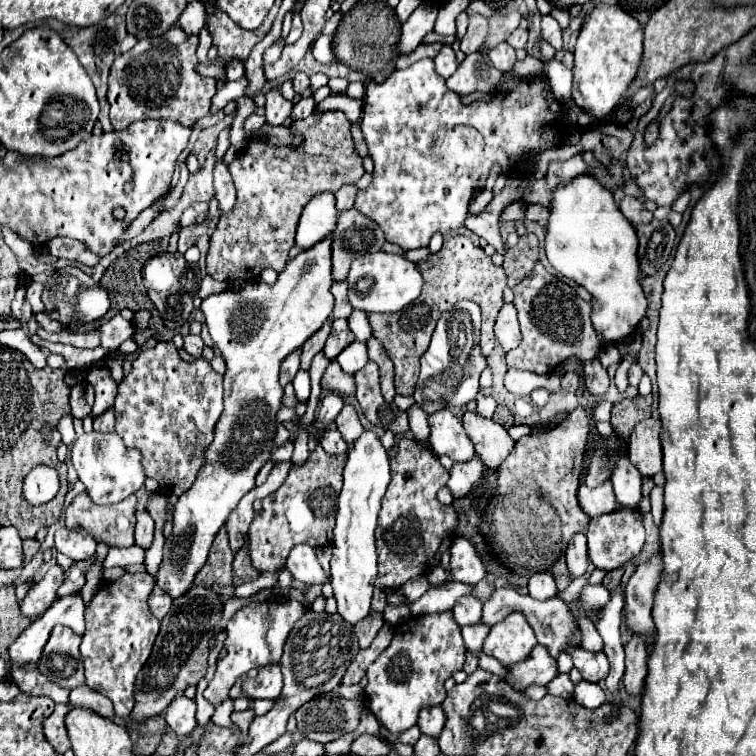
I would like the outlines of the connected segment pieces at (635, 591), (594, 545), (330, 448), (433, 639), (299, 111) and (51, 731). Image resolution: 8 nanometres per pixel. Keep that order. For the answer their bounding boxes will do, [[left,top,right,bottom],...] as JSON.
[[624,553,664,635],[588,509,644,571],[320,429,348,455],[366,611,466,735],[290,97,314,123],[44,705,70,755]]

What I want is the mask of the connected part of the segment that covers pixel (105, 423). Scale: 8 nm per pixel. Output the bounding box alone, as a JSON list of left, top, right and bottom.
[94,409,114,433]

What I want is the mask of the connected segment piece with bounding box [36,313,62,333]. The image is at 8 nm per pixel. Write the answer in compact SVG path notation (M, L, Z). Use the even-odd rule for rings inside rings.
M40 313L40 315L36 315L36 323L44 329L44 331L62 331L62 325L58 325L56 321L52 321L46 313Z

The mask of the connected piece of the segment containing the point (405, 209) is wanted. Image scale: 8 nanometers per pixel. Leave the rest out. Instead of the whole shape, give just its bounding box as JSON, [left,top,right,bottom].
[354,59,562,251]

